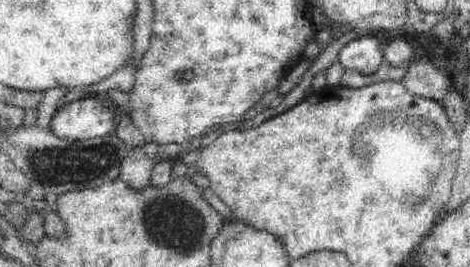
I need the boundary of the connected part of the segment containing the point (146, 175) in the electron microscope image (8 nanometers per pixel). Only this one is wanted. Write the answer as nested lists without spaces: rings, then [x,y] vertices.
[[[127,146],[127,154],[120,166],[120,180],[133,190],[145,189],[150,184],[157,159],[147,157],[143,147]]]

